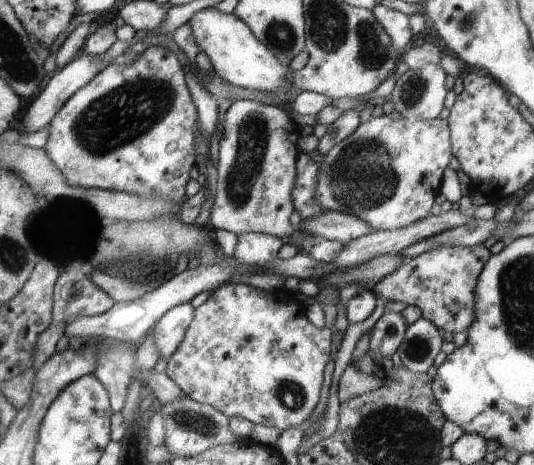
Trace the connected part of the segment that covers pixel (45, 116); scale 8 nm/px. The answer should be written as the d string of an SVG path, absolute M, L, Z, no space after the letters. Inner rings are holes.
M81 54L76 60L68 62L57 74L51 74L51 80L37 95L23 117L21 132L31 133L45 129L57 112L87 82L108 64L99 64L99 60L90 54Z

